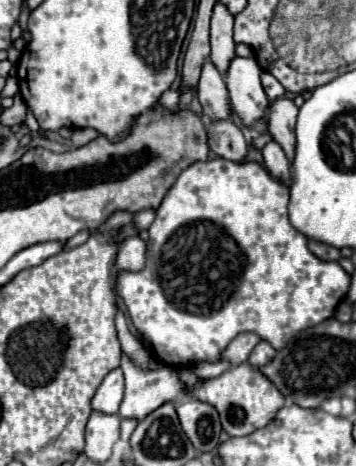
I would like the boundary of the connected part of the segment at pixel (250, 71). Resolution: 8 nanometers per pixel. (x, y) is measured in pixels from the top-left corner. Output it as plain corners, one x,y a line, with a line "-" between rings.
234,58
224,76
232,110
240,116
244,126
254,126
264,120
268,98
260,84
260,66
254,58

